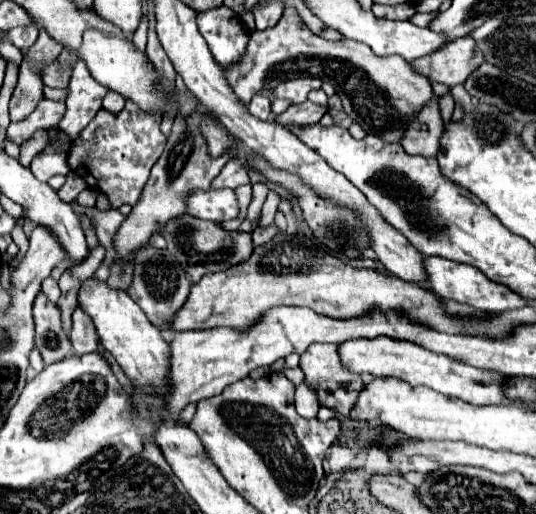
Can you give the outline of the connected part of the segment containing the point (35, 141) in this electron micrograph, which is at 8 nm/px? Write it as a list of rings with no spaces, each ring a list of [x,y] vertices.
[[[37,130],[25,144],[21,144],[21,156],[19,156],[21,164],[25,164],[25,168],[27,168],[31,164],[31,160],[33,160],[33,156],[39,154],[45,148],[47,142],[49,142],[47,132],[45,130]]]

